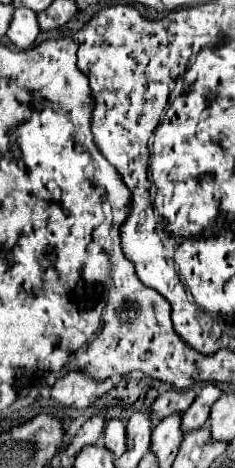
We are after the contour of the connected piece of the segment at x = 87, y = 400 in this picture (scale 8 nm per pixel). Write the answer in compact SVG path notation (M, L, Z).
M70 371L66 377L56 381L56 385L52 387L50 395L52 395L54 401L58 401L64 407L86 409L110 389L112 389L112 381L110 379L98 383L98 381L90 379L86 373Z

